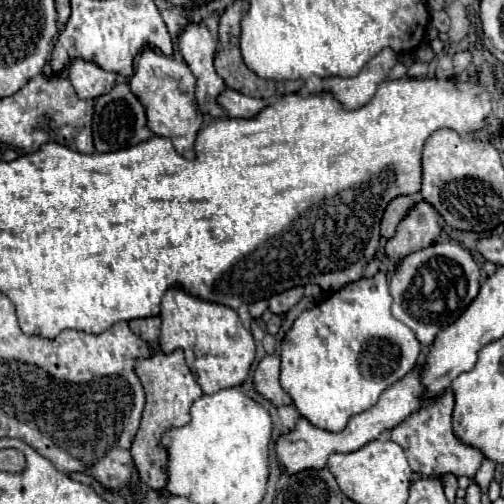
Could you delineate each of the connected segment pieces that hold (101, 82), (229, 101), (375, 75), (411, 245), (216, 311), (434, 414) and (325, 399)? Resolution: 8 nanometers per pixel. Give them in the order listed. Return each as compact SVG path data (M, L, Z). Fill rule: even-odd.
M72 60L68 66L68 78L82 100L92 100L108 94L116 82L116 72L100 70L92 62Z
M230 88L224 90L224 94L220 94L218 102L230 118L254 118L262 108L268 106L268 102L262 98L250 98Z
M384 48L378 56L374 56L358 76L352 78L324 78L324 92L330 92L346 110L356 110L370 102L372 94L376 92L376 86L388 78L390 68L396 64L396 52L390 48Z
M418 202L408 210L396 228L396 234L388 240L386 254L390 260L398 262L410 252L430 246L438 238L440 230L436 208L428 202Z
M168 288L162 296L162 328L160 328L160 348L172 352L182 348L186 354L186 364L202 386L204 394L214 394L224 388L240 386L254 362L254 338L242 326L236 310L202 300L188 294L182 288Z
M444 390L436 402L412 414L390 432L390 438L402 446L402 450L408 456L410 468L416 474L430 478L440 478L444 474L474 478L476 470L480 468L484 460L482 452L478 448L462 444L452 432L452 410L454 410L454 394L450 390Z
M380 270L372 278L350 282L348 286L332 292L332 298L304 310L286 332L280 350L280 386L284 386L284 390L292 396L298 412L314 426L332 432L344 430L352 414L372 408L392 382L398 382L416 366L422 346L412 330L390 314L390 304L392 296L388 290L388 278Z

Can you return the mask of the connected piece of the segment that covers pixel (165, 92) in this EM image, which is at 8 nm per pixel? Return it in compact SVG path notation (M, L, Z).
M146 48L140 54L136 72L130 76L130 90L140 98L142 106L146 108L148 128L156 136L170 138L176 152L188 160L194 158L194 140L202 124L196 104L192 102L194 86L196 76L186 62L176 62L174 58L164 56L160 50L154 48Z

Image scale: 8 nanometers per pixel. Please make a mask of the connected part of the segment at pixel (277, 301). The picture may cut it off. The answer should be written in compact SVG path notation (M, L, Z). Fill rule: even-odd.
M300 286L284 290L284 292L270 298L270 310L274 314L286 314L294 304L298 304L300 298L302 298L302 288Z

